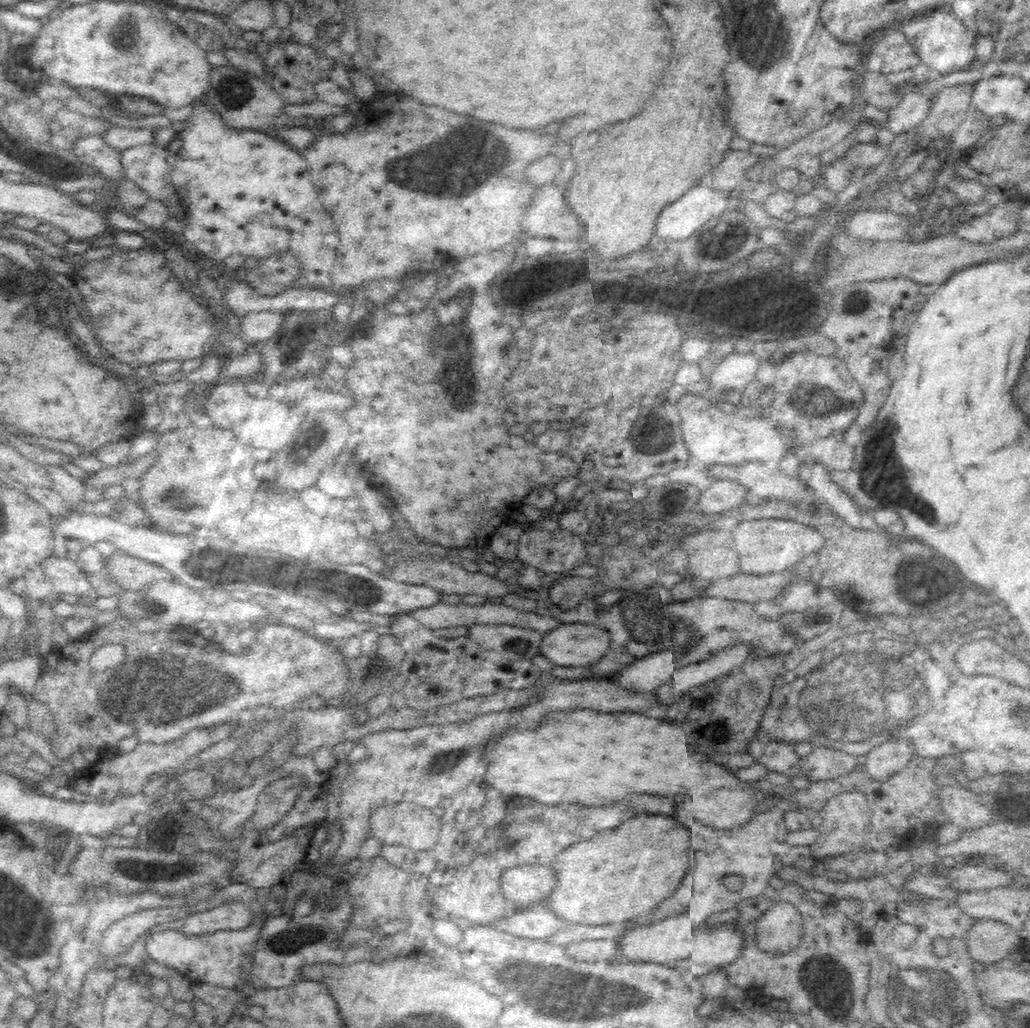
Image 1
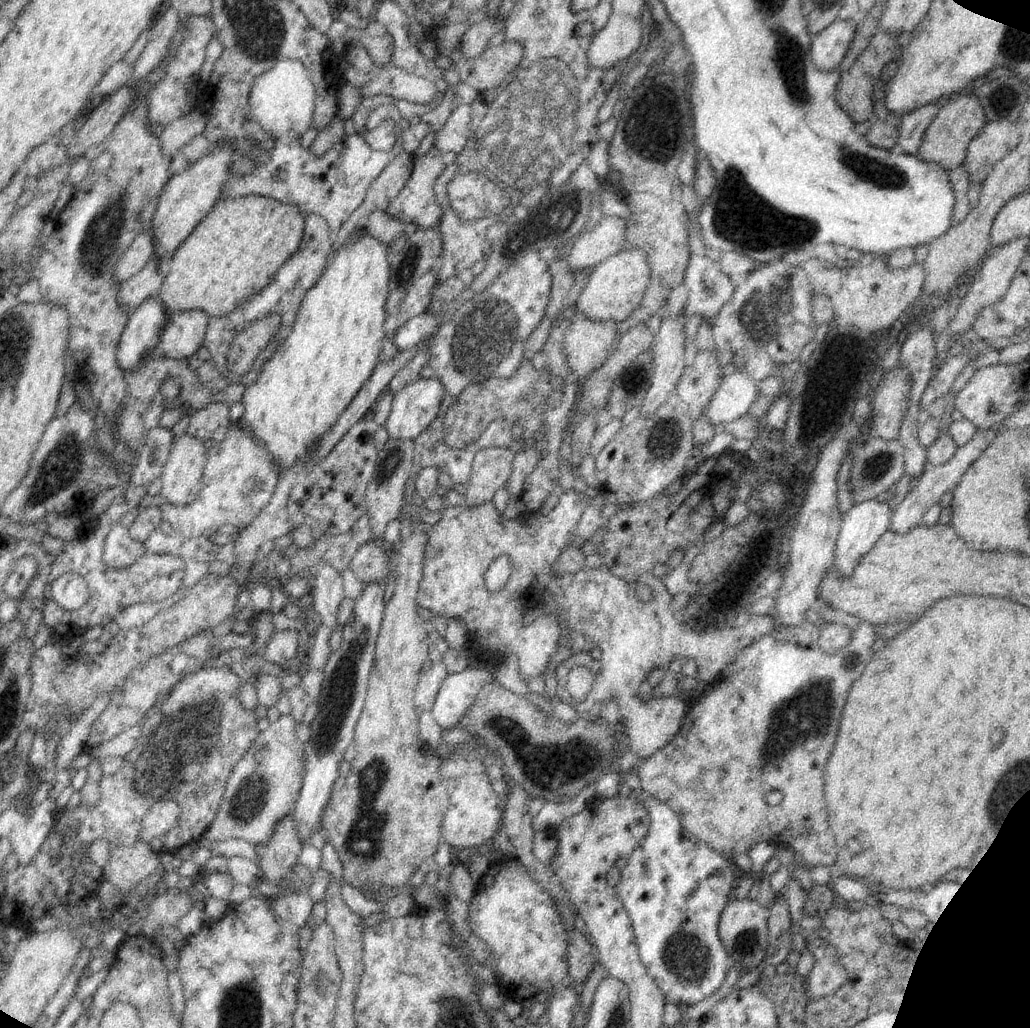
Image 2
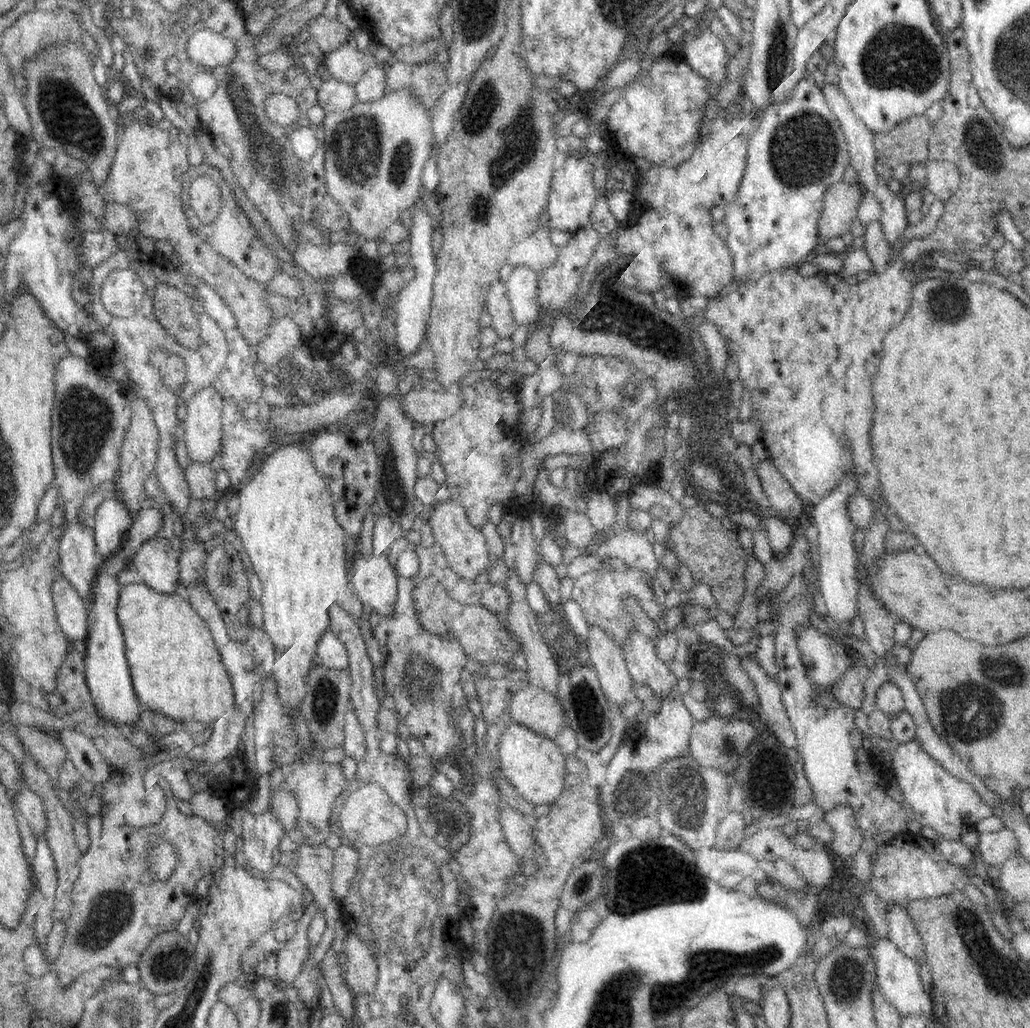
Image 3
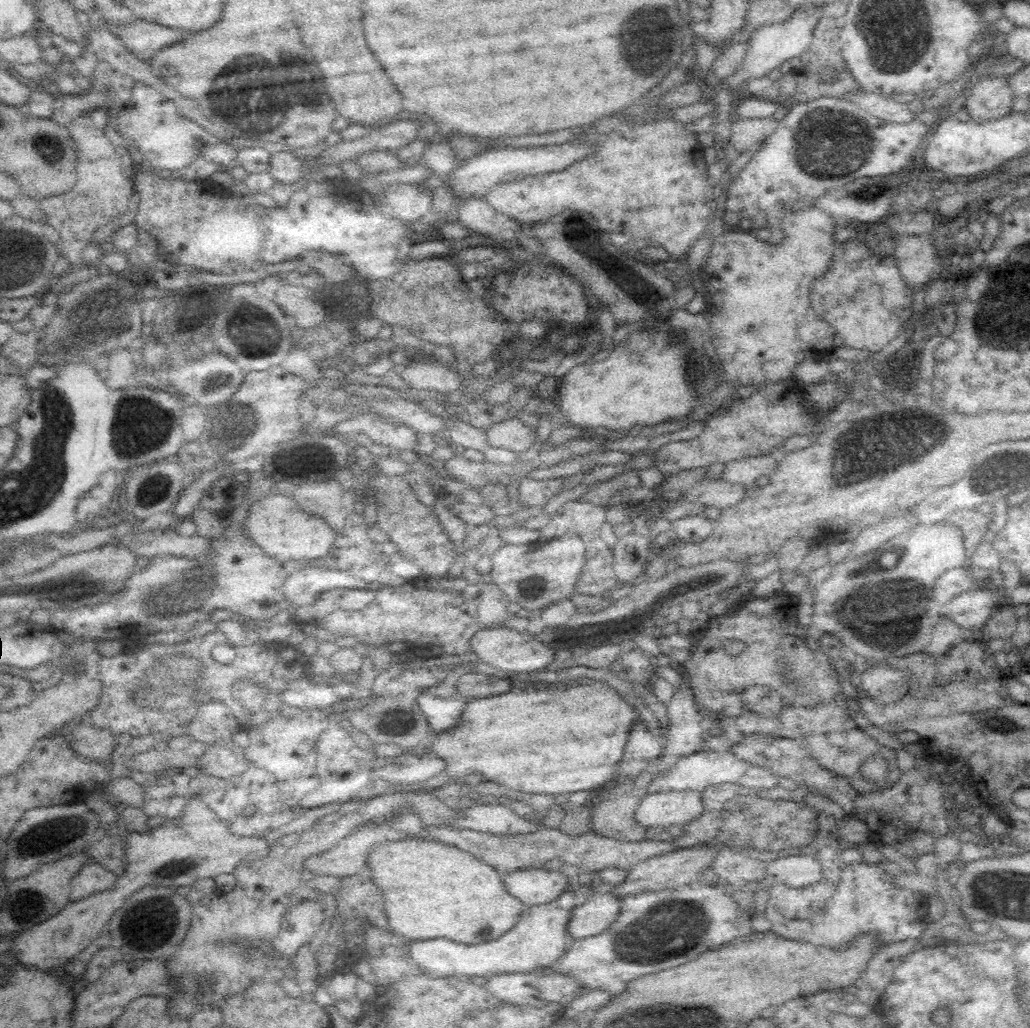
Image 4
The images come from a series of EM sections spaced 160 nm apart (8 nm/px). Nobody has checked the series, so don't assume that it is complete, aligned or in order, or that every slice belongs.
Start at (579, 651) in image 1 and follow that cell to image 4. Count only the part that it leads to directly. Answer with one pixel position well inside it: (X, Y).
(512, 651)

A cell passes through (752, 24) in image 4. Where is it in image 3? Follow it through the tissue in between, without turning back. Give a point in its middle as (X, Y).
(941, 177)

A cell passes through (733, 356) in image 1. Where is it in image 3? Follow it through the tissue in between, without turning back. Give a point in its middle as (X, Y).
(644, 667)

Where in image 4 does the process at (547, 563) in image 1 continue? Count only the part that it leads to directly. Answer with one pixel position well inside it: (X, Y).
(535, 575)

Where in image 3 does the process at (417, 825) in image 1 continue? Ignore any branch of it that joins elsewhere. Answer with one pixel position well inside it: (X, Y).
(201, 432)

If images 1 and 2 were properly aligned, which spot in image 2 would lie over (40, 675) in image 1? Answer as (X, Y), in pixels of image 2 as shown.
(140, 850)

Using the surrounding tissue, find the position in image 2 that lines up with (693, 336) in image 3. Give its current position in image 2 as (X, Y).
(640, 752)

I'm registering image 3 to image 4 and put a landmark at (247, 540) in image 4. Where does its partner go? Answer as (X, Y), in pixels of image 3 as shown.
(528, 794)

